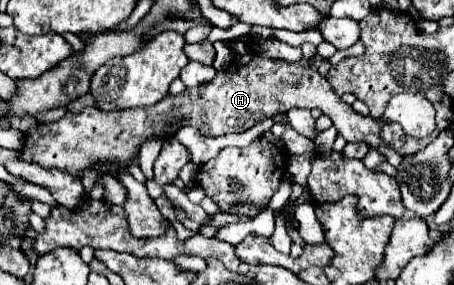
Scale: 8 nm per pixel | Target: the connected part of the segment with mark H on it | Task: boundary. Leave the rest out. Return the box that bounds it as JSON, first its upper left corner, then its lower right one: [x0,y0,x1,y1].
[22,54,384,176]

